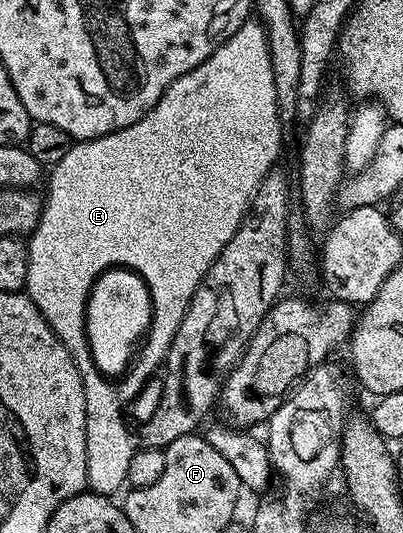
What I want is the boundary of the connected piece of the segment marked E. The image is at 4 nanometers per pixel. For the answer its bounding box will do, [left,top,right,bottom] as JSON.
[25,18,283,497]

